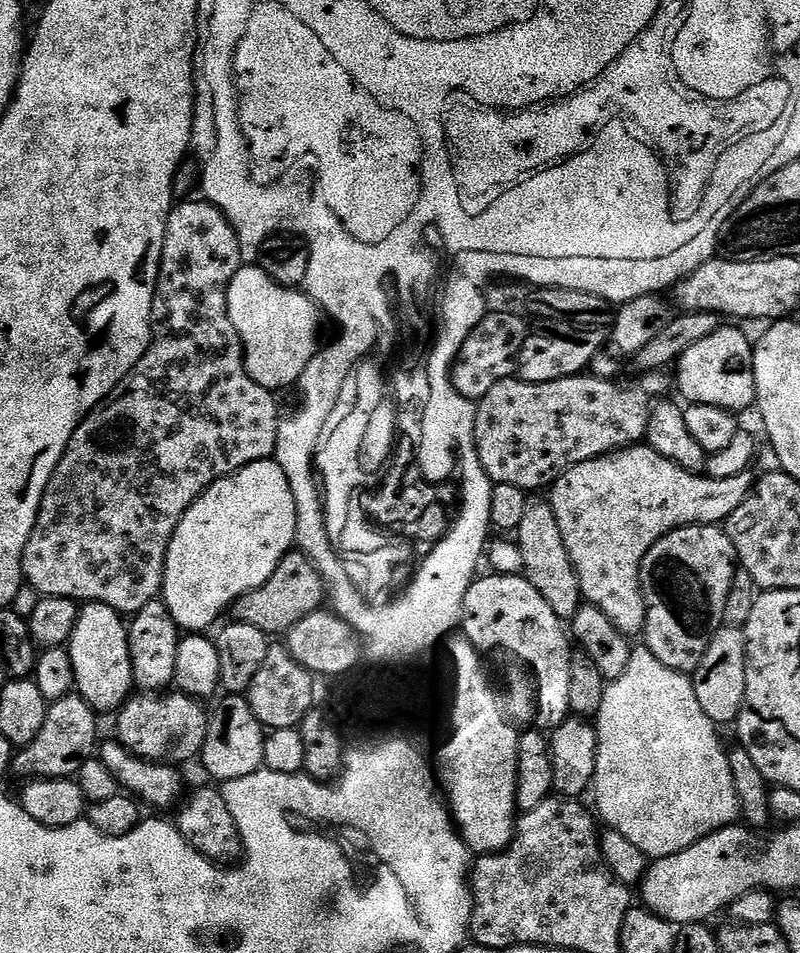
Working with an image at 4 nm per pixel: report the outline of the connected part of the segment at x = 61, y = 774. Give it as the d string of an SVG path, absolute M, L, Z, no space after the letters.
M79 694L64 696L61 700L51 701L46 714L46 722L43 724L38 738L34 738L34 742L30 742L13 755L11 771L24 776L23 778L39 778L41 780L75 777L76 771L88 760L93 759L94 753L97 751L96 720L98 720L97 712Z

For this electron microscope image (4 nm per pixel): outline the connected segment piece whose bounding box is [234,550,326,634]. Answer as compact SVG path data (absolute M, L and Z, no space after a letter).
M293 550L282 558L278 570L270 574L270 578L258 590L248 592L234 605L236 620L246 622L250 626L258 626L258 630L269 634L286 634L302 618L321 611L322 603L326 600L326 585L318 570L300 555L299 551Z

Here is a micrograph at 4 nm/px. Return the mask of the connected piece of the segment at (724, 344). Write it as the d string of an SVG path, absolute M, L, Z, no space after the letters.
M722 326L714 334L710 334L710 338L702 338L702 342L694 342L694 346L690 346L690 350L686 350L681 356L678 363L675 365L674 371L676 371L676 384L674 380L674 388L677 388L682 395L685 396L685 401L688 404L705 404L706 406L718 406L719 408L726 408L733 414L741 414L749 407L750 409L756 402L756 387L754 386L754 370L752 369L752 350L754 344L744 332L739 332L736 328L728 328L728 326Z

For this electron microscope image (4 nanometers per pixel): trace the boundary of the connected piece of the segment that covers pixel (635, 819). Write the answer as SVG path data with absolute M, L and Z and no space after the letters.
M633 651L626 674L605 687L594 727L598 738L595 811L611 831L622 834L622 838L638 846L642 854L661 860L705 840L719 828L737 823L741 815L740 803L730 774L728 752L716 733L719 732L717 725L706 718L706 710L702 710L698 694L694 694L694 686L685 673L662 666L652 652Z

